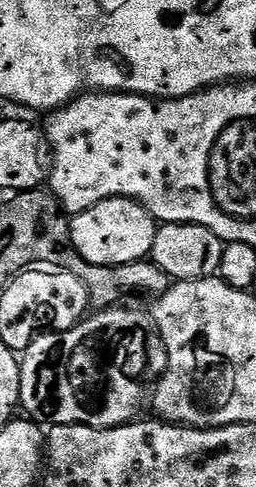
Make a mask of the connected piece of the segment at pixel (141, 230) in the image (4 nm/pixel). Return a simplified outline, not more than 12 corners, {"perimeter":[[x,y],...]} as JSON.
{"perimeter":[[132,197],[72,214],[75,251],[92,265],[152,254],[159,225]]}

